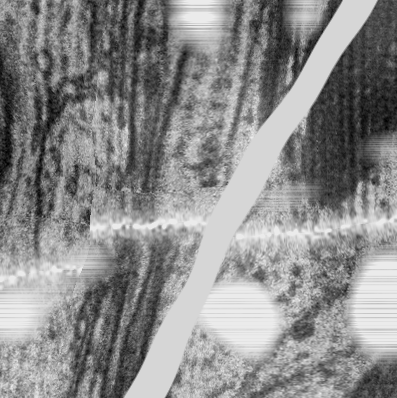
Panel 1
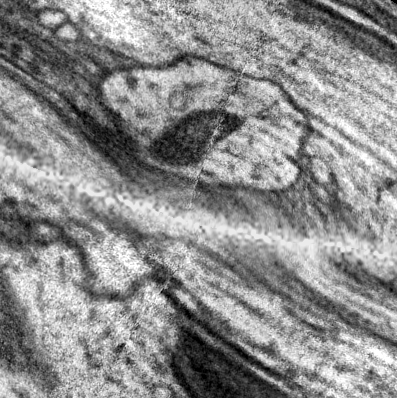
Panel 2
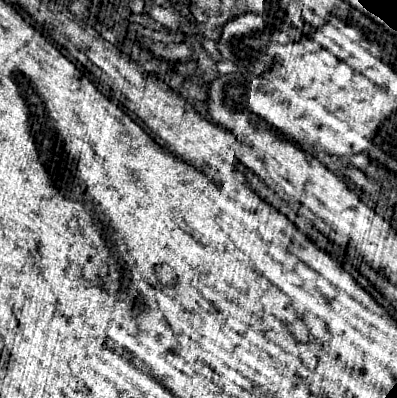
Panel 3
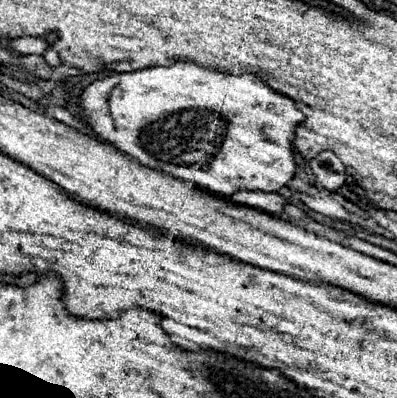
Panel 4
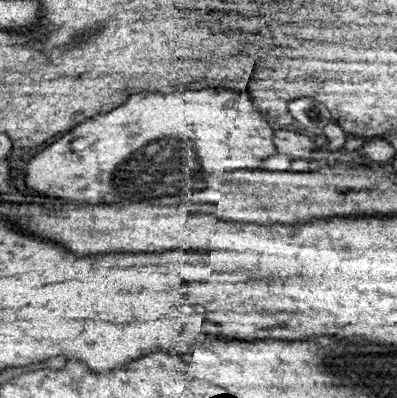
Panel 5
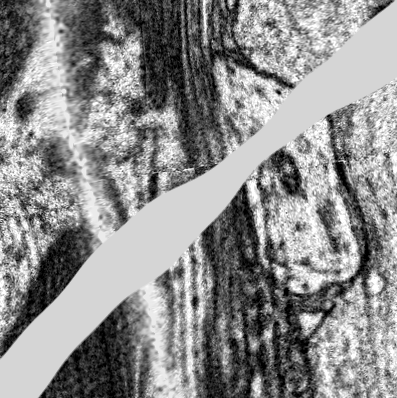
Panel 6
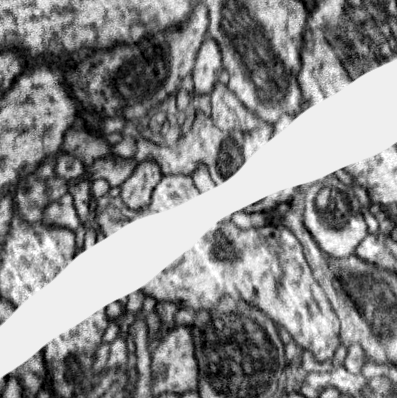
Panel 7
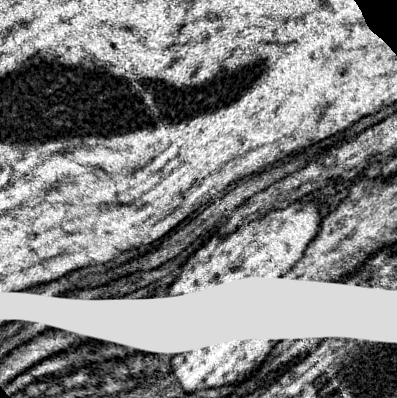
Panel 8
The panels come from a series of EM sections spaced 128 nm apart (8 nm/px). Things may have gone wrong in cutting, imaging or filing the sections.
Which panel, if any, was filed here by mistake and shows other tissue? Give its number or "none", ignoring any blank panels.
7

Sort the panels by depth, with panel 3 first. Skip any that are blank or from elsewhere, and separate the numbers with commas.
3, 8, 1, 6, 2, 4, 5

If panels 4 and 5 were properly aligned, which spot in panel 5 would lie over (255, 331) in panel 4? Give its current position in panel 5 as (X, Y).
(302, 292)

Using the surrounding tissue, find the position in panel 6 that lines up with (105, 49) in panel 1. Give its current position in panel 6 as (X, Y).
(298, 312)

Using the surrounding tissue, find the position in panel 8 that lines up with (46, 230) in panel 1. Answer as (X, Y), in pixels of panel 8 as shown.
(283, 258)

